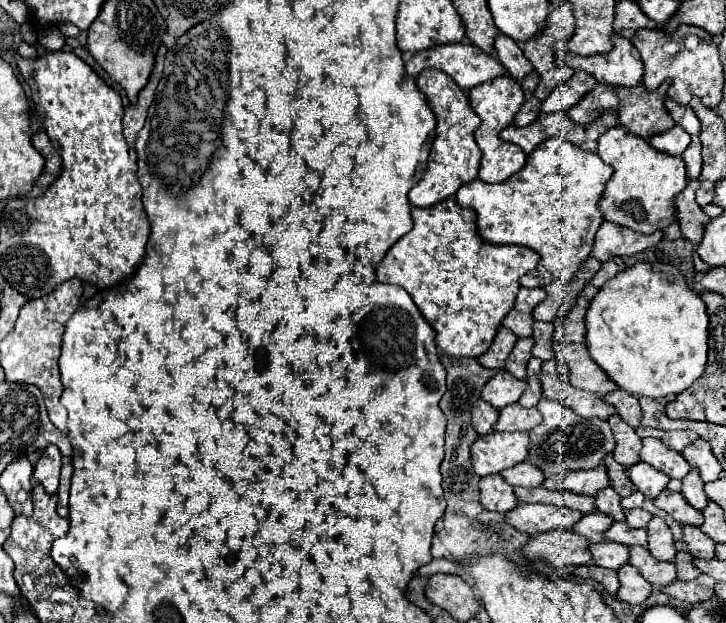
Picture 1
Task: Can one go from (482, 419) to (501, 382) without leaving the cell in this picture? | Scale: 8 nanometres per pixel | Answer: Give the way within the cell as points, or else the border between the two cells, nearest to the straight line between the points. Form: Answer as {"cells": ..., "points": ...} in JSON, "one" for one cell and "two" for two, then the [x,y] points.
{"cells":"two","points":[[480,399],[485,400],[485,402],[488,402],[489,404],[491,404],[491,406],[494,406],[499,411]]}

